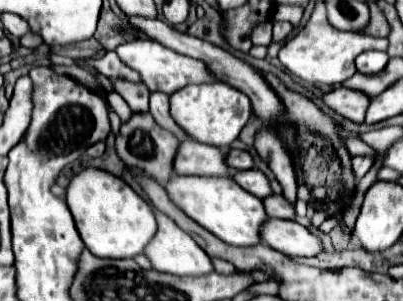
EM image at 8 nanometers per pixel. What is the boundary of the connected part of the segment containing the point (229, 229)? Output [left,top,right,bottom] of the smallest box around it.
[165,176,267,246]

